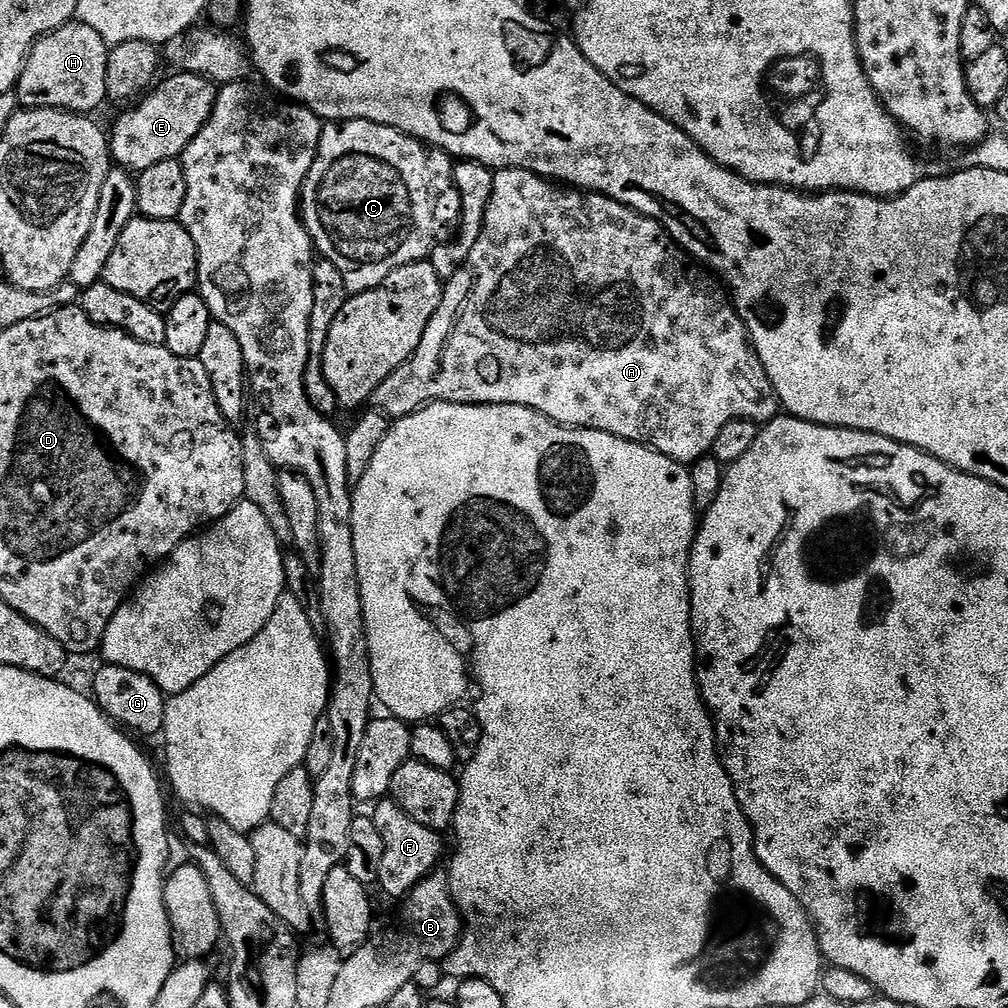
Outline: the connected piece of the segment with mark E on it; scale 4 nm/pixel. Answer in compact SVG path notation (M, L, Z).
M177 71L174 75L169 80L160 80L150 94L139 101L137 108L117 118L112 132L110 128L112 158L121 169L139 174L158 162L183 157L186 146L190 146L202 126L206 126L214 110L217 85L198 73Z

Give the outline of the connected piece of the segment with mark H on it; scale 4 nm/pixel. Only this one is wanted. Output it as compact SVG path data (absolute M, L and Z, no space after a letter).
M79 22L63 24L58 30L37 40L32 45L32 52L28 55L28 61L24 63L20 80L14 89L19 107L24 110L59 108L62 112L92 114L100 103L109 99L106 88L109 49L109 44L102 38L102 34L98 34L98 30L90 30L90 26Z

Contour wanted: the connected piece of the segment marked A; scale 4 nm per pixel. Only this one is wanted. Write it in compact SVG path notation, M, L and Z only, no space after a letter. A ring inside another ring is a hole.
M502 168L493 171L492 177L494 178L494 190L490 194L490 206L486 206L486 222L482 222L482 234L478 234L478 242L474 242L474 250L470 250L470 258L466 258L464 265L453 274L451 280L444 284L444 297L434 314L434 318L430 318L430 326L426 326L426 334L422 334L422 342L418 346L418 350L401 368L394 370L394 374L390 374L390 378L382 381L378 390L374 390L370 404L375 411L383 412L389 418L399 418L408 416L411 412L417 412L424 405L433 402L442 404L517 404L518 406L533 408L535 412L541 412L556 424L564 424L568 428L589 428L606 434L614 434L618 438L626 438L635 444L645 444L648 448L662 453L666 458L676 460L685 466L690 466L696 460L701 460L711 453L714 438L718 438L718 434L721 432L722 426L726 426L726 422L755 420L757 424L763 426L778 415L780 399L776 397L776 391L772 389L770 378L766 374L758 354L752 348L752 339L748 337L748 328L742 322L742 318L736 312L734 305L732 305L732 298L729 296L727 288L703 264L693 260L658 221L653 220L651 216L638 214L632 208L627 208L622 202L618 202L609 196L603 196L601 192L569 190L559 183L521 168Z

